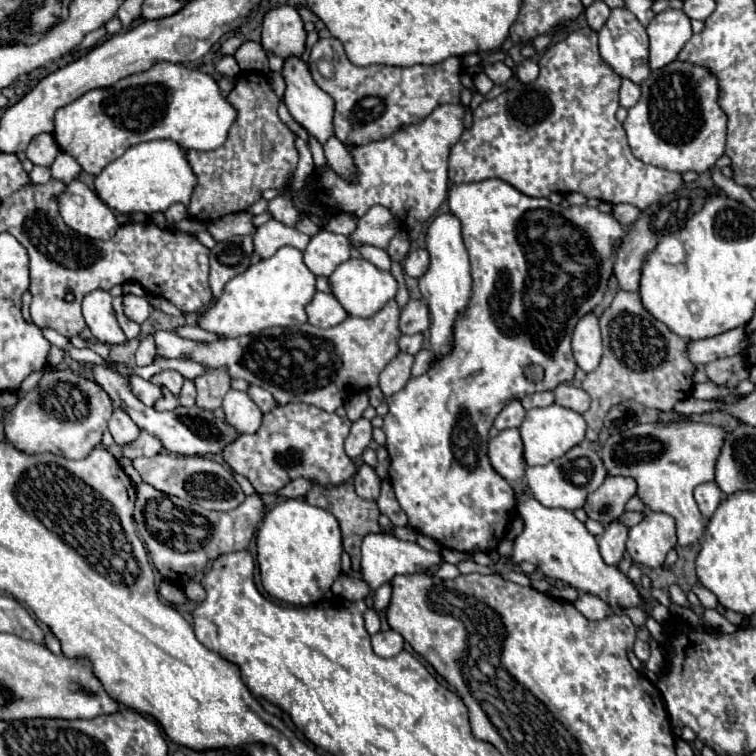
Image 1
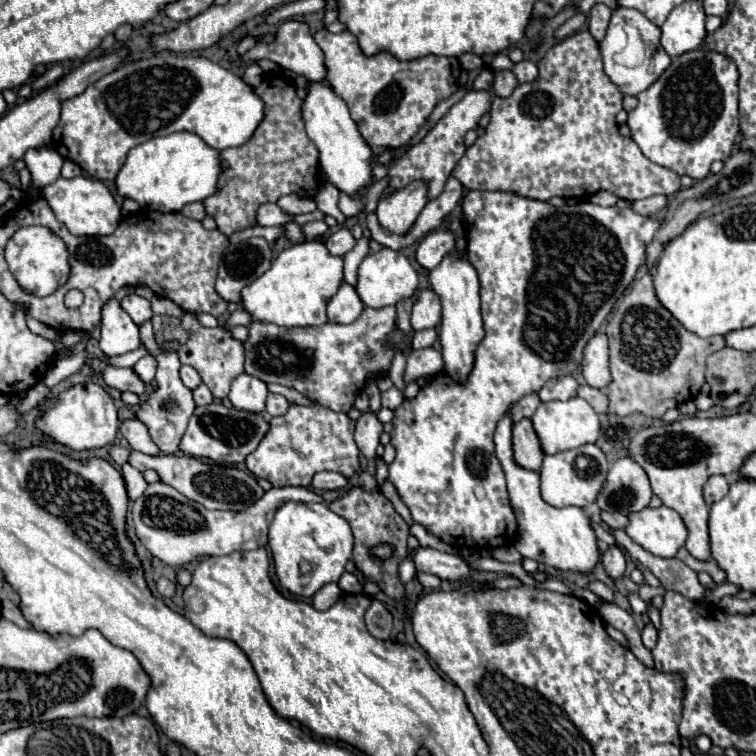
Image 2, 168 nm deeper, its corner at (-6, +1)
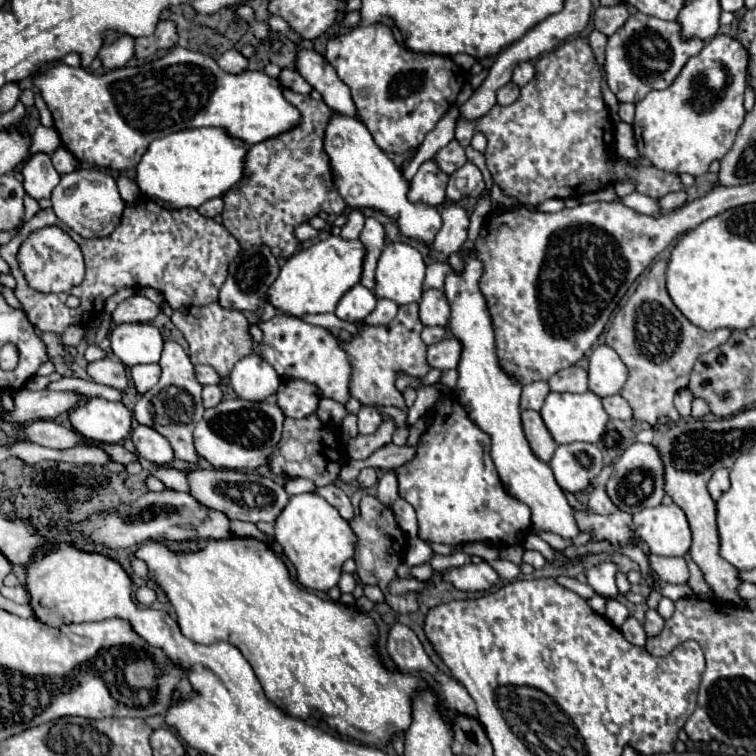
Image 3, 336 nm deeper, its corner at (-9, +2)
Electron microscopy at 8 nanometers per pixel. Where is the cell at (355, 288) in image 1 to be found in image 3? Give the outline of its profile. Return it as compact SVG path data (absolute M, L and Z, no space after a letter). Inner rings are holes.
M388 243L376 265L376 299L390 299L398 305L418 303L422 297L426 265L418 249L408 243Z

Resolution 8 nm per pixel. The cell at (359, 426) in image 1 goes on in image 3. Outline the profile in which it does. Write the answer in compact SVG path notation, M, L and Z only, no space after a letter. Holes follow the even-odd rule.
M364 405L358 411L358 431L360 431L360 435L372 435L372 433L376 433L376 429L380 427L380 423L382 423L382 415L374 407Z

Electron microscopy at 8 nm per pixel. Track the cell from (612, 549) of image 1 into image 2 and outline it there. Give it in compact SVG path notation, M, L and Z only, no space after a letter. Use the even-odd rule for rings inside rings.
M609 546L601 556L601 564L603 564L607 576L615 580L615 578L623 576L623 572L625 572L625 554L619 550L619 546Z

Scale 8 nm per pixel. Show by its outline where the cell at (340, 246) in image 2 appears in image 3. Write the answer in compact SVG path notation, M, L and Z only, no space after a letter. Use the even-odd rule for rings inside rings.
M352 209L348 215L348 221L344 223L344 227L340 231L340 237L346 241L354 241L354 239L358 239L362 227L364 227L364 213L360 209Z

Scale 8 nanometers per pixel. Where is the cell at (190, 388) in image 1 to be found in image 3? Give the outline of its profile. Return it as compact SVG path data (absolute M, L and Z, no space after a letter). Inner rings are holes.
M206 385L202 389L202 401L204 401L204 407L214 407L222 401L222 389L220 385Z

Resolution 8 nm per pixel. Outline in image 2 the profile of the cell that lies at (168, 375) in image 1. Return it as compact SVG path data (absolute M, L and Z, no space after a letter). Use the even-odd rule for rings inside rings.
M183 366L181 368L181 380L183 380L183 384L187 386L187 388L191 388L191 390L195 390L203 380L201 380L201 376L199 376L199 372L195 370L195 368L191 368L191 366Z

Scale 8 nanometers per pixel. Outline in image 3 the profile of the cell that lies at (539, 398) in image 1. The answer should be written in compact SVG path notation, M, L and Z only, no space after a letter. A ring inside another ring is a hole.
M568 367L548 379L550 391L554 393L586 393L588 391L588 375L580 367Z

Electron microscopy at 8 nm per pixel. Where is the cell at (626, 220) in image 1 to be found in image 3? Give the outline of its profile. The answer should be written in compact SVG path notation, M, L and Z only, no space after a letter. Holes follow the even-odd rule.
M686 191L664 195L658 201L660 201L660 209L662 211L674 211L674 209L678 209L678 207L682 207L686 203Z

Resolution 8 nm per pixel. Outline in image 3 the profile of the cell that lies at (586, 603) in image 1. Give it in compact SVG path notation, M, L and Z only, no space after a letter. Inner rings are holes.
M628 617L622 627L620 627L622 635L636 647L644 647L646 645L646 633L644 633L644 627L634 619L634 617Z

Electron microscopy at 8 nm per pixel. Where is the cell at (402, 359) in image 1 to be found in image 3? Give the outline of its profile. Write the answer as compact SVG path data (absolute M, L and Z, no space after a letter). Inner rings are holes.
M444 339L436 345L430 345L428 347L428 363L430 367L434 369L440 369L440 371L446 371L446 369L456 369L458 365L458 359L460 359L460 343L456 339Z

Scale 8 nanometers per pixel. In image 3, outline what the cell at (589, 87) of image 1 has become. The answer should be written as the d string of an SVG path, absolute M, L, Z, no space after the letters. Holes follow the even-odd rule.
M576 37L572 41L562 43L554 51L542 55L538 61L538 71L534 79L520 89L520 97L512 105L494 105L482 119L468 123L460 121L456 123L456 139L462 143L468 143L468 139L480 131L488 139L488 147L484 151L486 167L492 173L494 183L502 189L504 195L516 199L520 205L536 207L546 199L558 197L568 199L576 197L580 199L586 193L594 193L602 187L608 187L612 183L632 181L636 185L636 191L642 195L650 195L654 199L670 193L670 191L682 191L684 185L676 173L662 171L654 167L646 157L636 159L622 159L612 153L612 123L608 115L608 107L602 97L602 67L596 63L594 51L586 37Z

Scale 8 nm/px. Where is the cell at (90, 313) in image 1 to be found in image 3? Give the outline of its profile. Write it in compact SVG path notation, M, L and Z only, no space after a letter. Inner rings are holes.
M150 323L112 325L108 339L112 353L128 367L138 363L156 363L162 351L162 335Z

